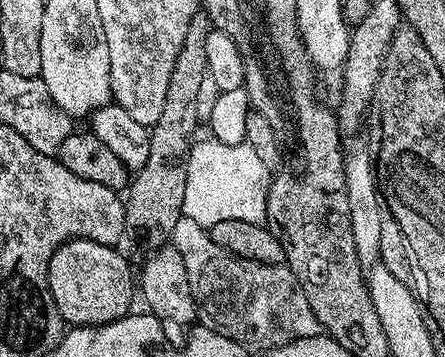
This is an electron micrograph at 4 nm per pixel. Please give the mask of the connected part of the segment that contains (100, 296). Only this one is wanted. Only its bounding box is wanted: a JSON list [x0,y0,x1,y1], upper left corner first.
[48,240,134,328]

